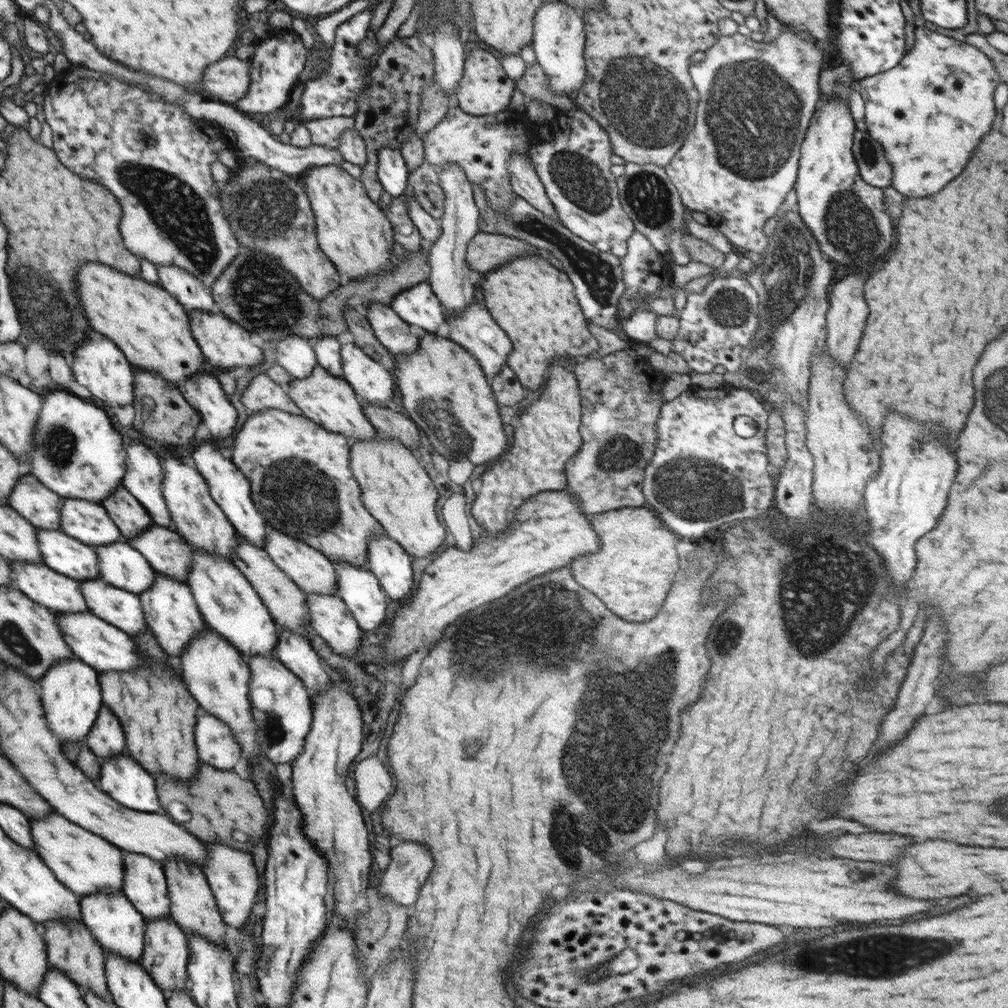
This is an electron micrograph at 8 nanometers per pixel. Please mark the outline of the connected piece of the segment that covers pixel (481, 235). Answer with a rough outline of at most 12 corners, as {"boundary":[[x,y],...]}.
{"boundary":[[479,230],[465,260],[487,273],[520,255],[540,257],[537,246]]}

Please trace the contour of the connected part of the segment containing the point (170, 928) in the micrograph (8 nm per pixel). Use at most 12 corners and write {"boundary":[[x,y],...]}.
{"boundary":[[171,915],[146,921],[141,963],[169,994],[186,990],[190,940]]}

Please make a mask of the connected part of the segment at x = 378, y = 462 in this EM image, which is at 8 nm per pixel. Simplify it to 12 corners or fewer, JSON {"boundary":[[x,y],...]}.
{"boundary":[[396,438],[356,441],[366,510],[413,558],[442,546],[439,493]]}

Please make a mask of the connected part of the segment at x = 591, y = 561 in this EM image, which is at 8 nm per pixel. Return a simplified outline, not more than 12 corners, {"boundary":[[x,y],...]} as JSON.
{"boundary":[[647,505],[590,517],[572,576],[616,616],[656,616],[680,571]]}

